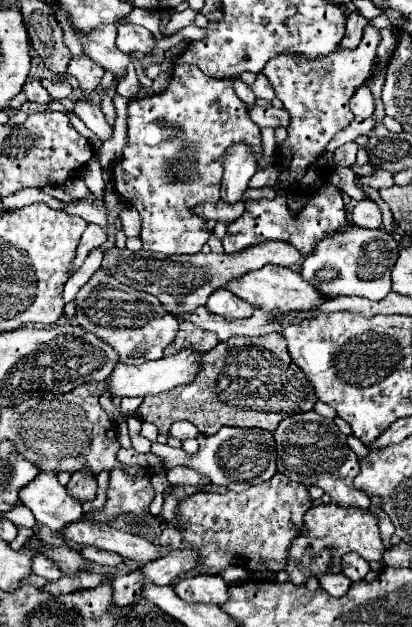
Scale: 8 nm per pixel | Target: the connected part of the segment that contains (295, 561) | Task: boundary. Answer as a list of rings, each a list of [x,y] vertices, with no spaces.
[[[335,502],[331,504],[319,504],[313,506],[305,514],[305,534],[295,538],[293,546],[289,548],[289,582],[293,584],[305,584],[307,578],[321,576],[327,572],[341,572],[341,558],[347,552],[359,552],[367,562],[371,560],[381,560],[385,546],[381,542],[379,526],[377,526],[377,516],[369,510],[361,508],[343,508]]]

